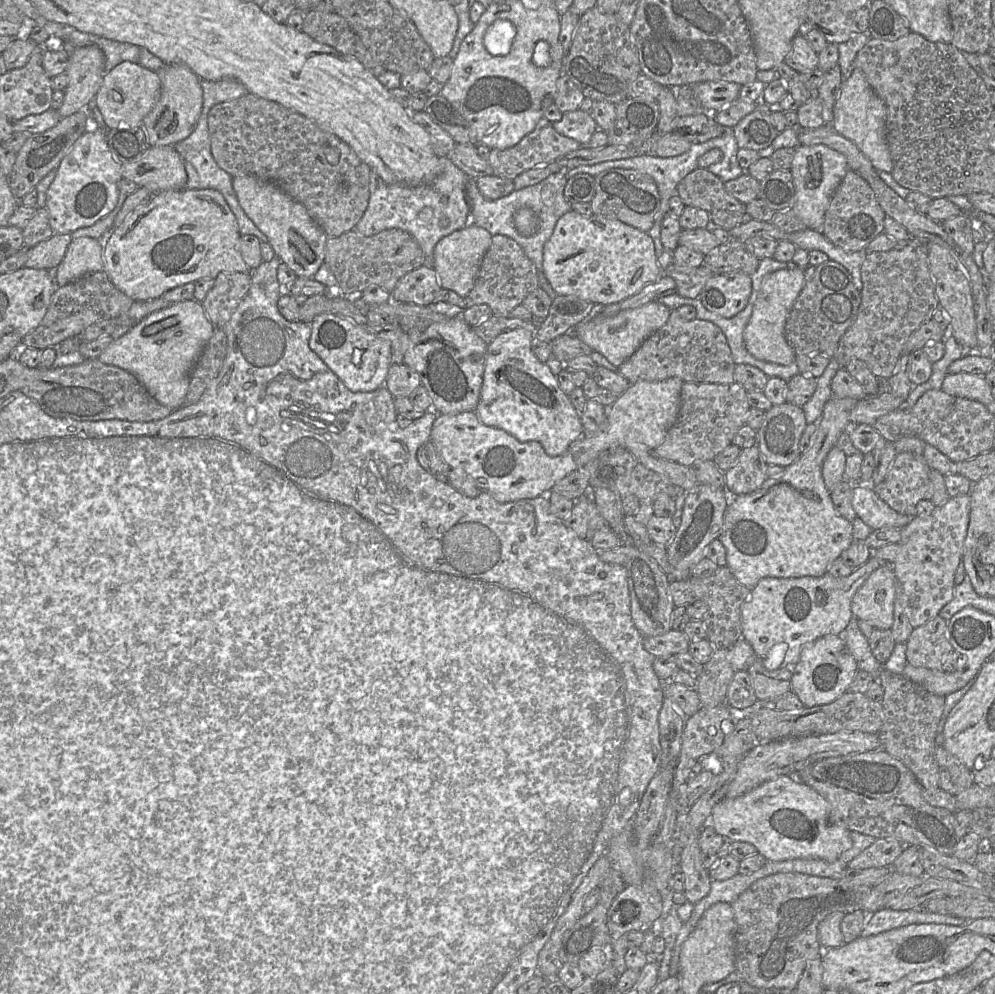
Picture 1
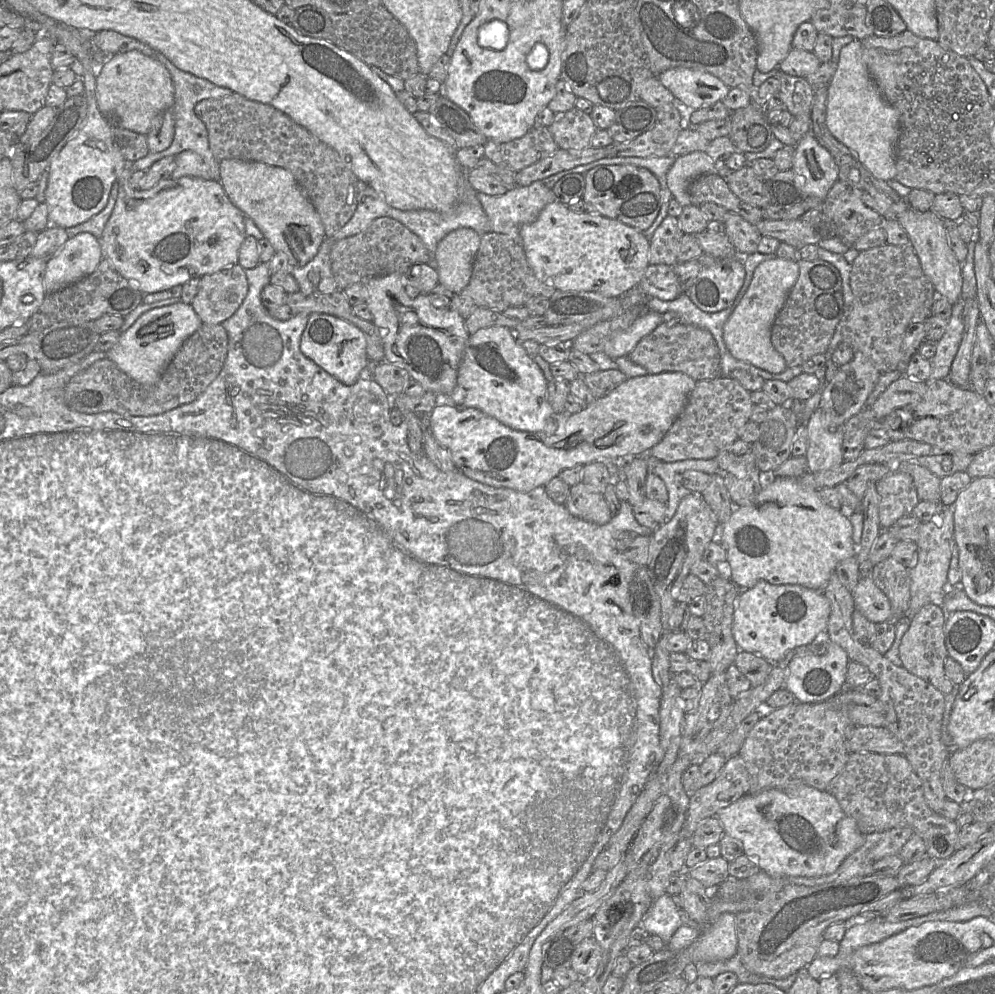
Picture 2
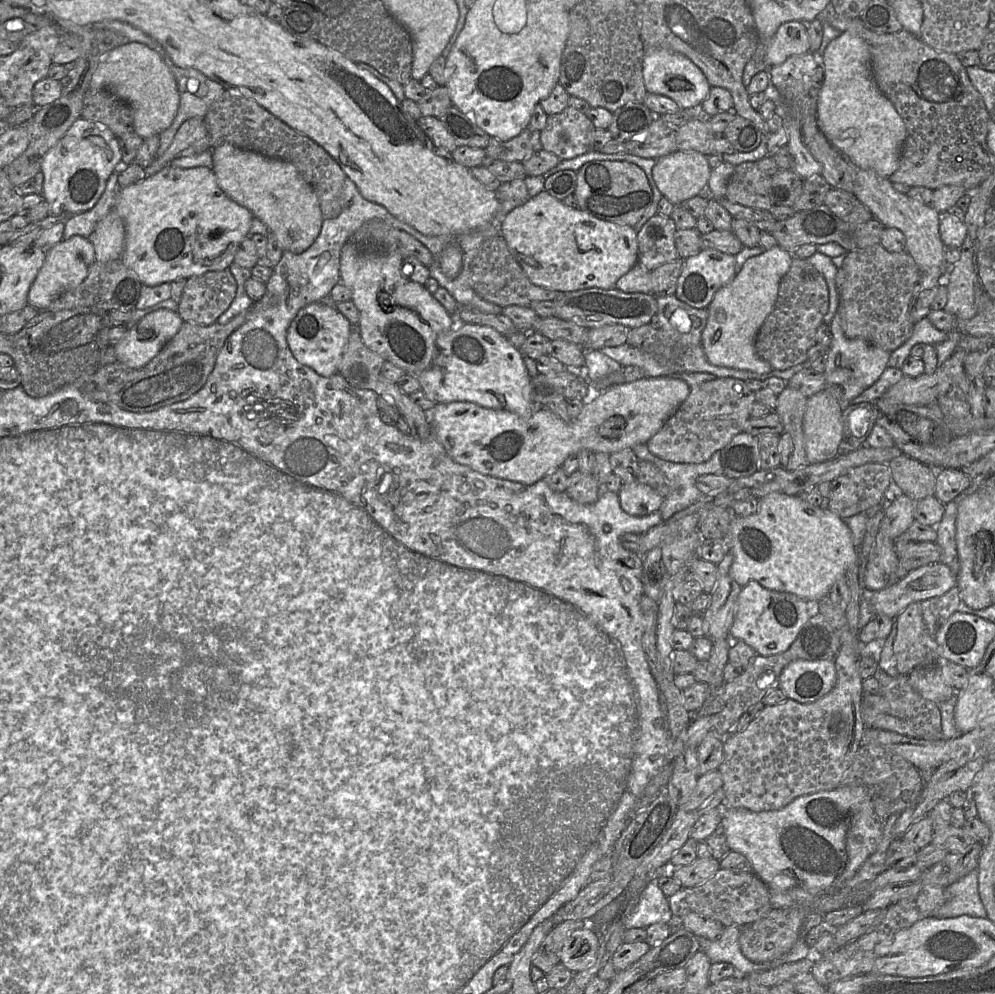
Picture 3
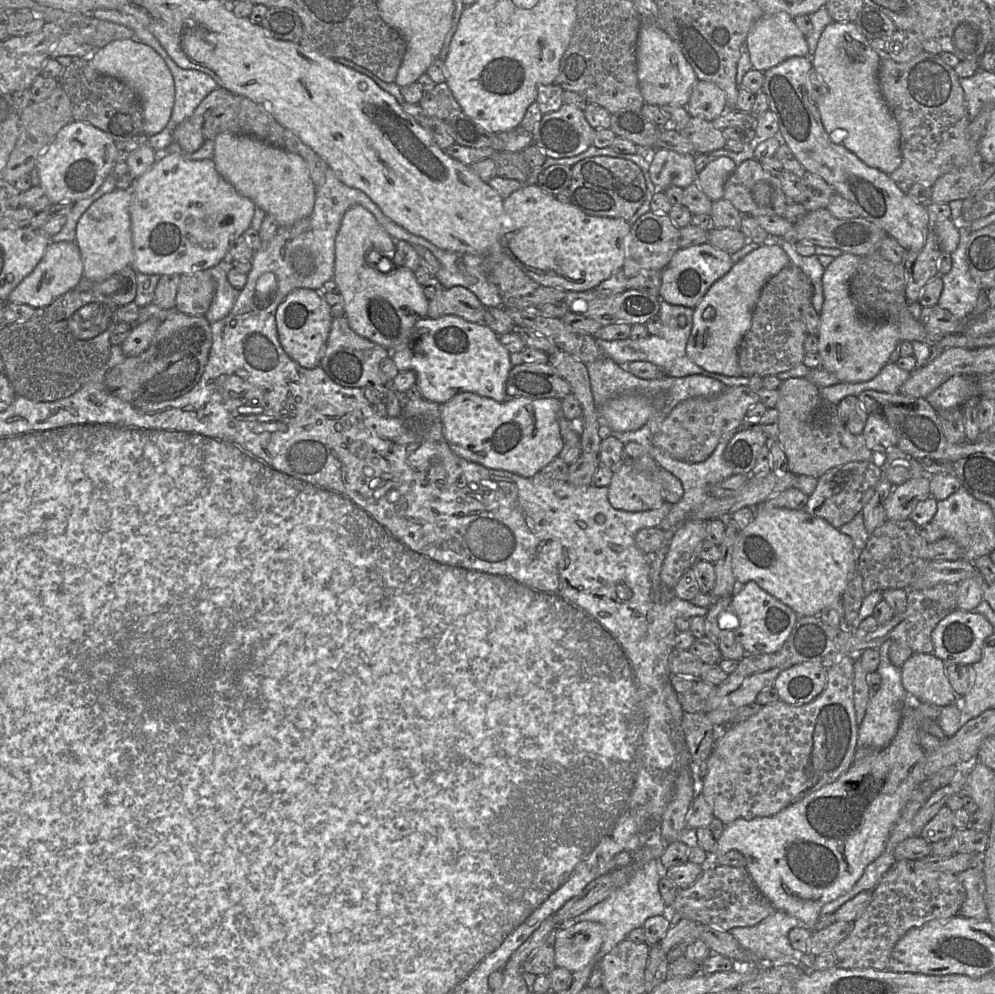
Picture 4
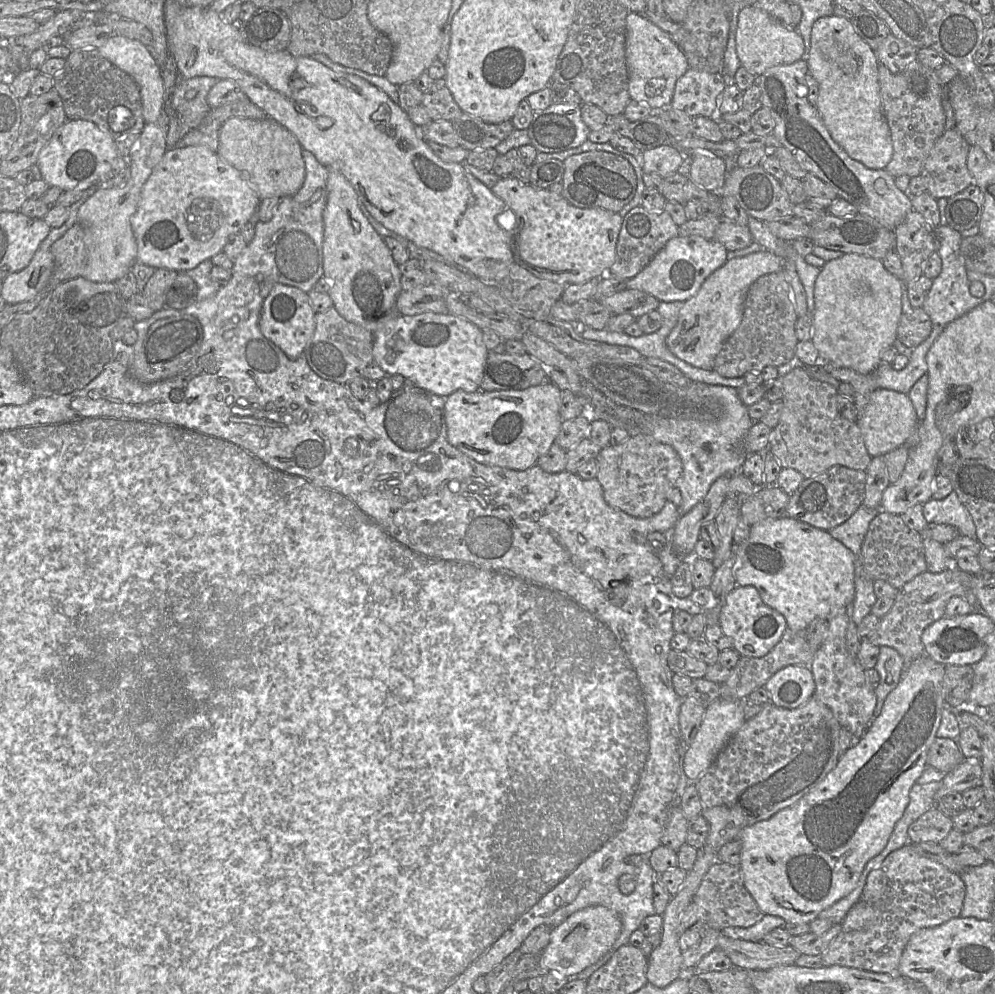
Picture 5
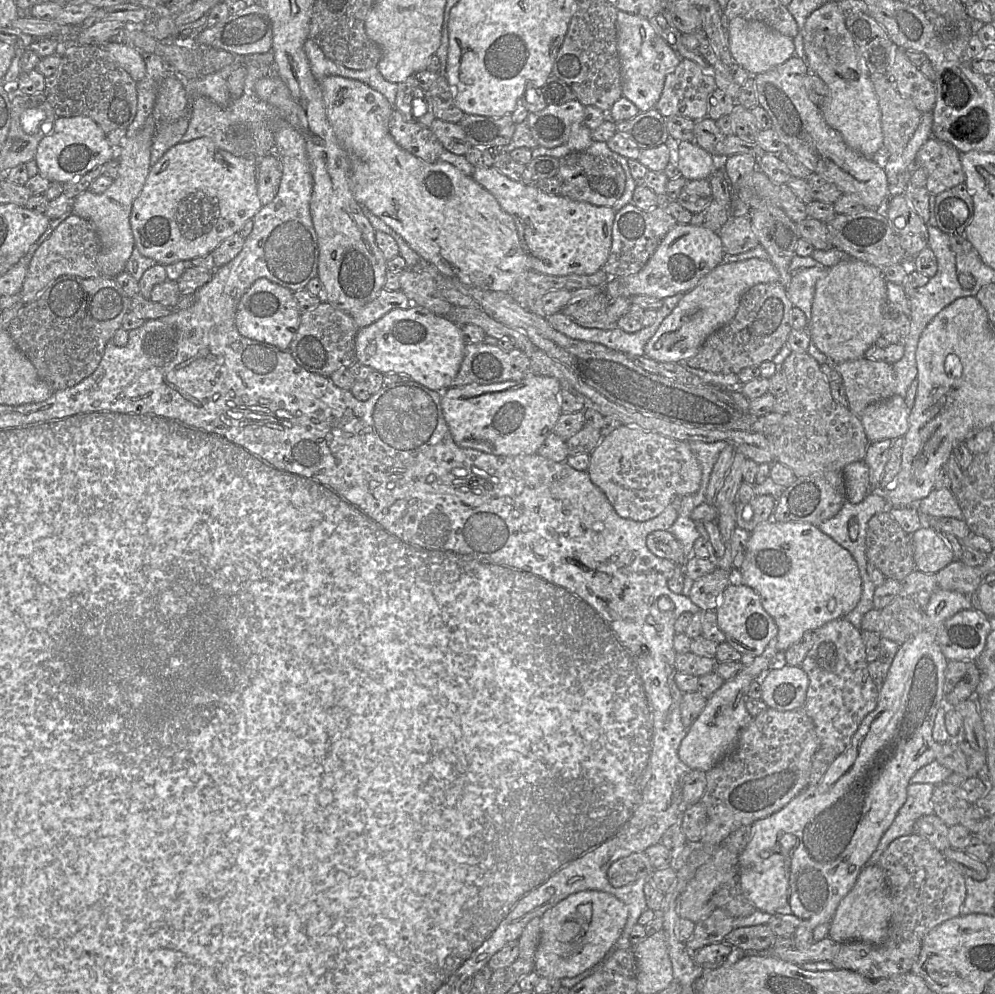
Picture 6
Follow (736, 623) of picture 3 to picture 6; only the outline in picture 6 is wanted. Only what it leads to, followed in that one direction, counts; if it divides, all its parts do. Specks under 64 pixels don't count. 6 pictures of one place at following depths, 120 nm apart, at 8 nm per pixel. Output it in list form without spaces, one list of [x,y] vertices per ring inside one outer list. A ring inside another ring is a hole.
[[[732,572],[732,582],[723,591],[717,607],[717,624],[725,635],[725,642],[742,654],[745,660],[761,655],[778,628],[773,618],[762,607],[760,597],[751,587],[738,582],[738,572]]]

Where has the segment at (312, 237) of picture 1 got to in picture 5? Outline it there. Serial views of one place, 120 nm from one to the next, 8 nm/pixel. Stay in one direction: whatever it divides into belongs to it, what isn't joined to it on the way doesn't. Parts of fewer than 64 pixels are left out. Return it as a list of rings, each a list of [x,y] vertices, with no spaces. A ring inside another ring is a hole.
[[[231,117],[219,130],[218,156],[242,173],[260,199],[283,198],[297,193],[305,180],[305,163],[300,142],[285,127],[266,117]]]

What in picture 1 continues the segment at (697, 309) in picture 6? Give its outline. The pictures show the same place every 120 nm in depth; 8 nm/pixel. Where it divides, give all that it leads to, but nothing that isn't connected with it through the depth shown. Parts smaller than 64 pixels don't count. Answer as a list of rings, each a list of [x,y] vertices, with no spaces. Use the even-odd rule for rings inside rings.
[[[798,267],[780,269],[764,277],[752,315],[744,331],[745,347],[757,359],[779,365],[790,365],[796,361],[796,354],[785,337],[785,324],[804,284],[804,270]]]

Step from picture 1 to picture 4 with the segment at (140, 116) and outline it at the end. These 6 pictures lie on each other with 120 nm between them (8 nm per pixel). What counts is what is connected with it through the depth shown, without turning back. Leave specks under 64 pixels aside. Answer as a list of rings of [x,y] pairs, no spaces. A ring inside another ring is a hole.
[[[132,39],[115,40],[90,55],[92,67],[128,85],[139,97],[143,114],[143,133],[152,136],[167,125],[175,99],[173,76],[164,59],[150,46]]]

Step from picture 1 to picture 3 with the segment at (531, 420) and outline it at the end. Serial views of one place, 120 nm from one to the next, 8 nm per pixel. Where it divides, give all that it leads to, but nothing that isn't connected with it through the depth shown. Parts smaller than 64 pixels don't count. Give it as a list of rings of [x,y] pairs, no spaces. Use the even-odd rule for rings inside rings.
[[[456,323],[451,330],[439,335],[436,346],[437,355],[431,367],[416,375],[421,390],[430,400],[436,404],[473,402],[489,409],[506,410],[524,419],[532,415],[535,405],[531,398],[531,377],[525,369],[522,353],[504,335],[482,324]]]

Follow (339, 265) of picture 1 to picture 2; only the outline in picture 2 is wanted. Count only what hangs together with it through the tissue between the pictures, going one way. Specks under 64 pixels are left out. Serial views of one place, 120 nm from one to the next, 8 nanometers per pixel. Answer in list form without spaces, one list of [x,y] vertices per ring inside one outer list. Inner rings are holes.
[[[390,217],[377,218],[364,231],[336,241],[330,252],[332,273],[340,291],[370,278],[391,273],[405,274],[413,265],[428,263],[429,260],[428,250],[422,240]]]

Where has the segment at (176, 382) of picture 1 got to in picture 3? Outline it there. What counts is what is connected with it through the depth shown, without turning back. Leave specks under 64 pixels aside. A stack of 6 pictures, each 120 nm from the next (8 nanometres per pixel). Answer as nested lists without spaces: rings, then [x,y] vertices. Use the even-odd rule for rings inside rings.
[[[168,309],[145,315],[114,346],[117,361],[133,369],[144,367],[177,334],[183,322],[177,311]]]

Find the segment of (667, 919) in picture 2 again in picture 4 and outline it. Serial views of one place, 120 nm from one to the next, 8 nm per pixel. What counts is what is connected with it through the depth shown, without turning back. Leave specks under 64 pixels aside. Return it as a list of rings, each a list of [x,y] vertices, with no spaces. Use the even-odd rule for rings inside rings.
[[[650,860],[638,868],[622,886],[613,891],[605,900],[569,920],[570,923],[593,921],[604,926],[604,941],[595,958],[597,963],[617,944],[625,940],[629,932],[635,928],[643,927],[648,918],[664,914],[667,906],[659,891],[659,881],[663,876],[664,868],[660,861]]]

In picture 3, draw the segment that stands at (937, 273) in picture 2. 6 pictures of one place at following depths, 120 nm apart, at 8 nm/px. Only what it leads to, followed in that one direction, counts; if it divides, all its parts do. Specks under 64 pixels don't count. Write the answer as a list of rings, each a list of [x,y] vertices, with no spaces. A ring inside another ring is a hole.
[[[860,168],[854,182],[853,194],[884,227],[897,228],[904,234],[906,252],[911,255],[921,271],[930,270],[933,267],[945,267],[945,245],[939,232],[941,214],[931,205],[926,205],[897,191],[888,178],[881,177],[872,170]]]

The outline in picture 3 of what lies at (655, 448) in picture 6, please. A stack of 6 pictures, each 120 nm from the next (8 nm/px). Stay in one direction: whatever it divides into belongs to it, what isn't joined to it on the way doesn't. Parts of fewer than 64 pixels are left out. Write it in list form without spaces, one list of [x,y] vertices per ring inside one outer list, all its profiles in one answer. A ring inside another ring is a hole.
[[[639,481],[623,483],[618,497],[624,512],[638,517],[658,511],[664,501],[653,488]]]

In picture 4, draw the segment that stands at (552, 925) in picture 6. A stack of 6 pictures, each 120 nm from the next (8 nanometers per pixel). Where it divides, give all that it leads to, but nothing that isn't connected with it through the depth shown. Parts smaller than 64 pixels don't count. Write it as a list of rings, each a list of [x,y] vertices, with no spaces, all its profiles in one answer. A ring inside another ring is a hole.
[[[580,921],[555,929],[555,965],[570,972],[585,968],[599,954],[605,929],[598,922]]]

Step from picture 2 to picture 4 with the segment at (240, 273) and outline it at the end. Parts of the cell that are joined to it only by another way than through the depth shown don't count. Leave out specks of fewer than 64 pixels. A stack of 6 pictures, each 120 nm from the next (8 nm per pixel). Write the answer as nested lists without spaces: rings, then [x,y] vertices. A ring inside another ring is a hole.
[[[209,271],[180,275],[175,309],[181,313],[204,316],[209,310],[215,293],[215,282]]]

